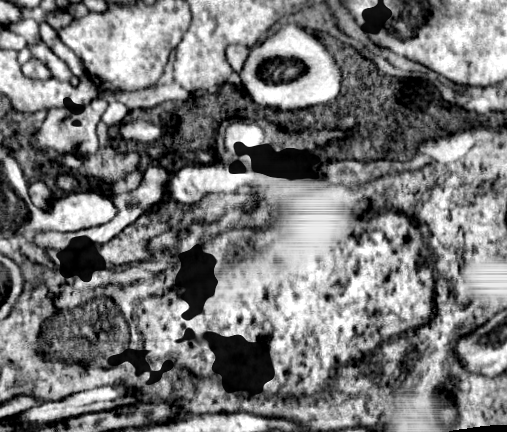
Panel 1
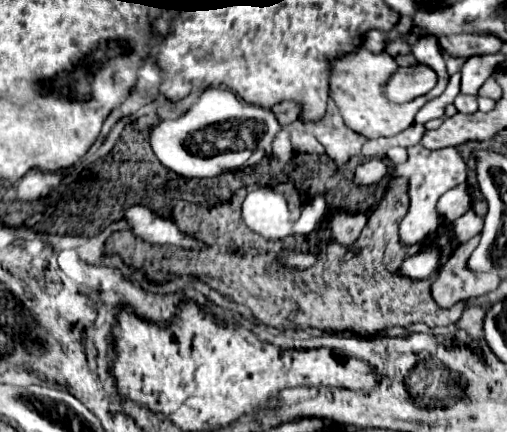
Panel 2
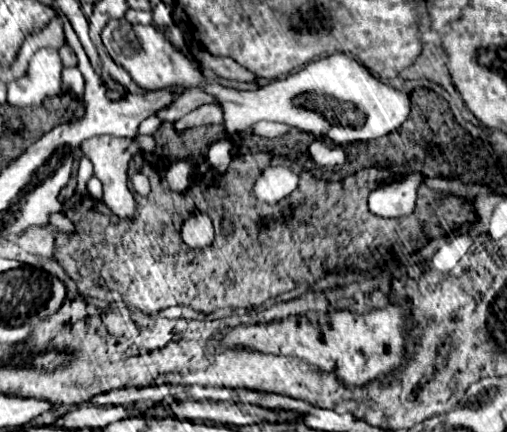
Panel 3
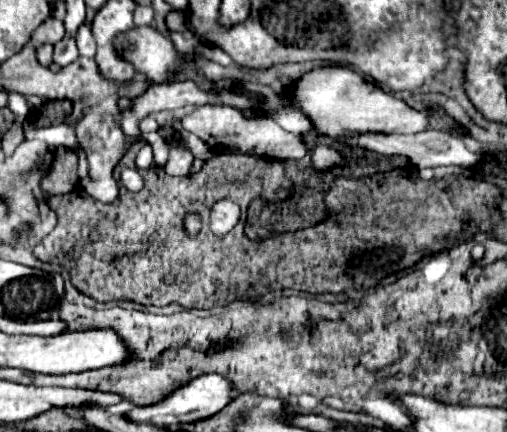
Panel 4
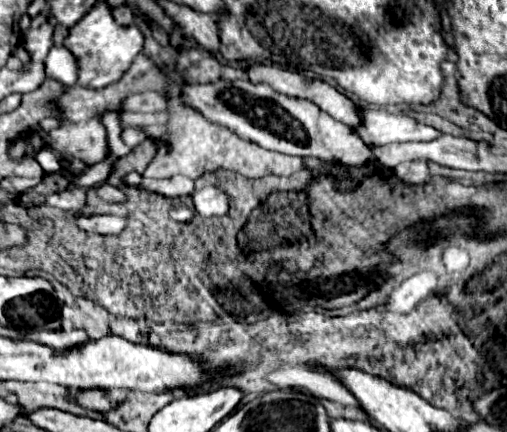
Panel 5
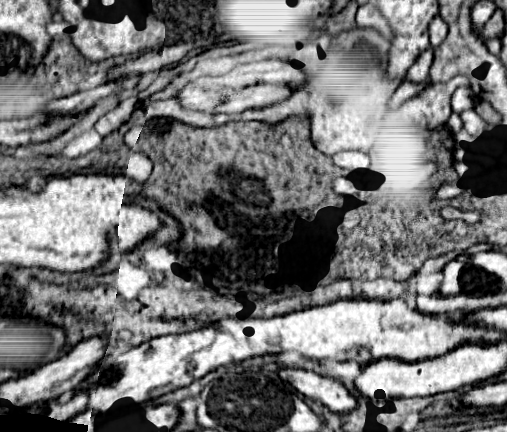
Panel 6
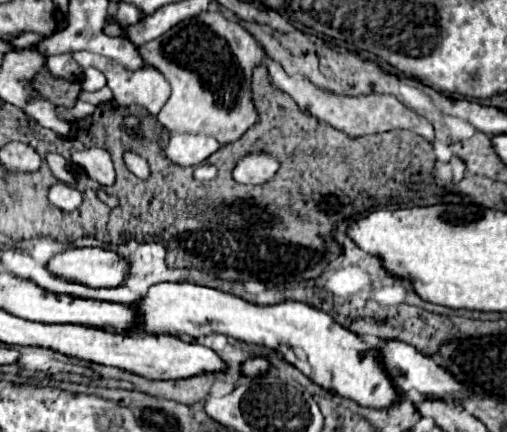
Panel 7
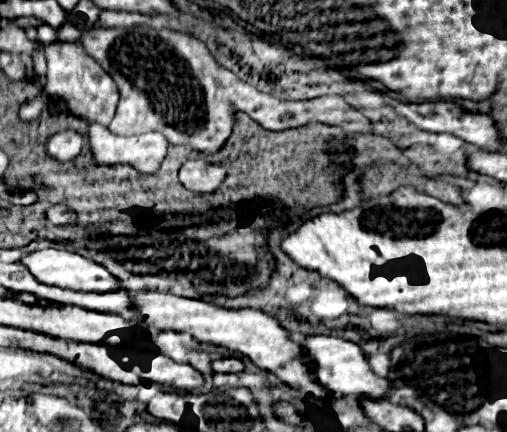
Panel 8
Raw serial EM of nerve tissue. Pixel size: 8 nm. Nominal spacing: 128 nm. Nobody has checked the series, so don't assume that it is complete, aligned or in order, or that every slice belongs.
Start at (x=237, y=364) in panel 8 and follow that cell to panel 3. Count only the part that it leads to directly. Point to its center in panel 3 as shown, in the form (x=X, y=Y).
(x=91, y=417)

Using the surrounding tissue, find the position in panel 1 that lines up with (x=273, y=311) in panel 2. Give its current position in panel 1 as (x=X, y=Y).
(x=242, y=241)

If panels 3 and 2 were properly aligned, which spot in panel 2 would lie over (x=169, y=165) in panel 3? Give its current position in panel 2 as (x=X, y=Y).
(x=372, y=190)

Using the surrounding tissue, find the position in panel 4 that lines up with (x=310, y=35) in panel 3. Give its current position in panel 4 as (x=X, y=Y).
(x=307, y=37)

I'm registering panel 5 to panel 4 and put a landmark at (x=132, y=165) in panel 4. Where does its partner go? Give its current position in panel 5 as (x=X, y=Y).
(x=120, y=185)

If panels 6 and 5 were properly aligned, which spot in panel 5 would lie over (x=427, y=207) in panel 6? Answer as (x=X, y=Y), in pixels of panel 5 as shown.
(x=91, y=236)

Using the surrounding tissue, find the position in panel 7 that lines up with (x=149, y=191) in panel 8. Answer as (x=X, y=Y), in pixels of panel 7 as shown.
(x=191, y=181)

